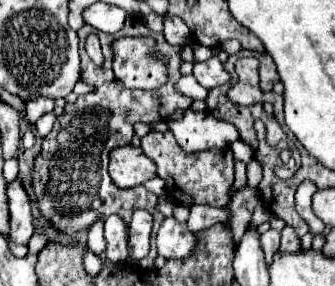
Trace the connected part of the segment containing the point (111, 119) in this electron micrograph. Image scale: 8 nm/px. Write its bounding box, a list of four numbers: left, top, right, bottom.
[32,16,194,236]

